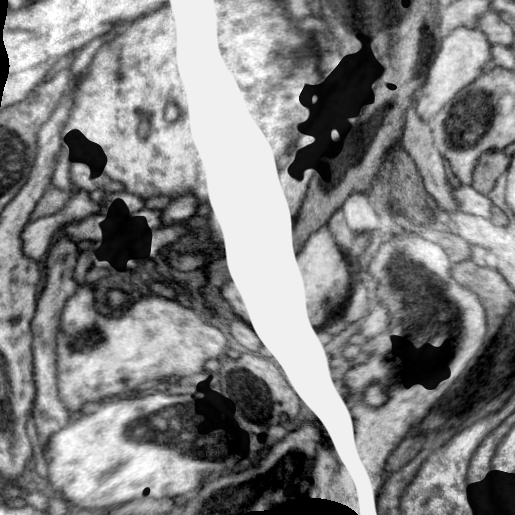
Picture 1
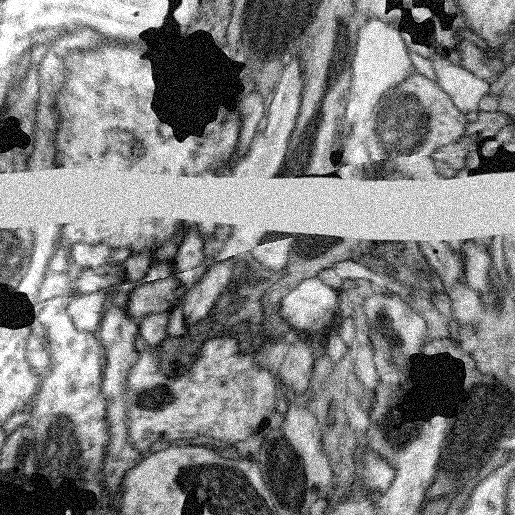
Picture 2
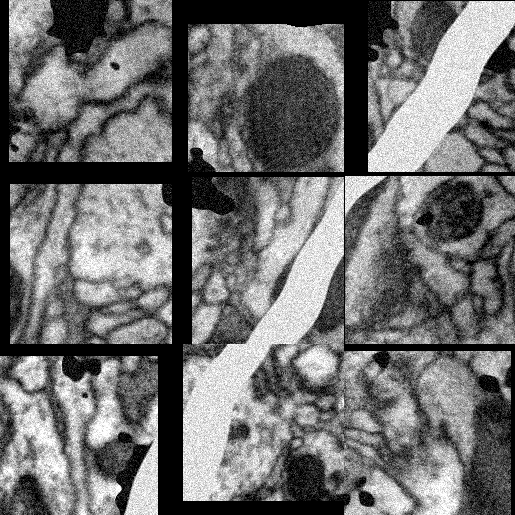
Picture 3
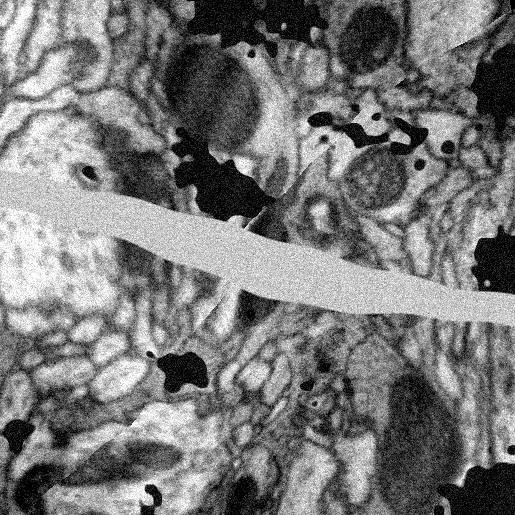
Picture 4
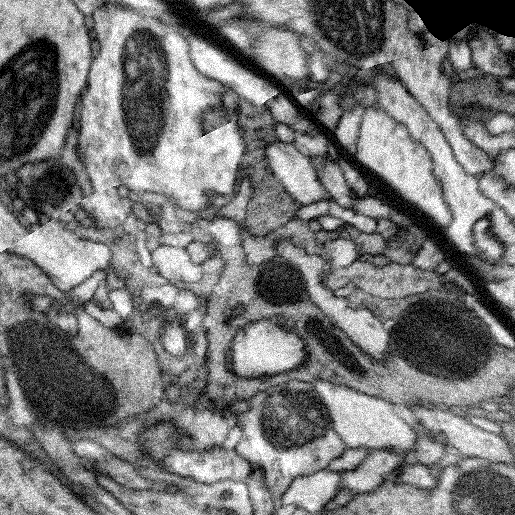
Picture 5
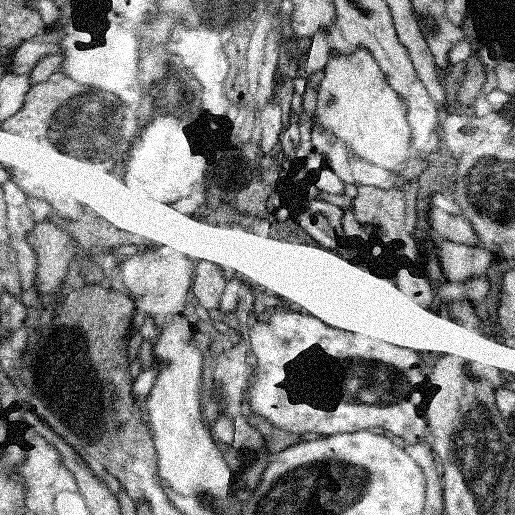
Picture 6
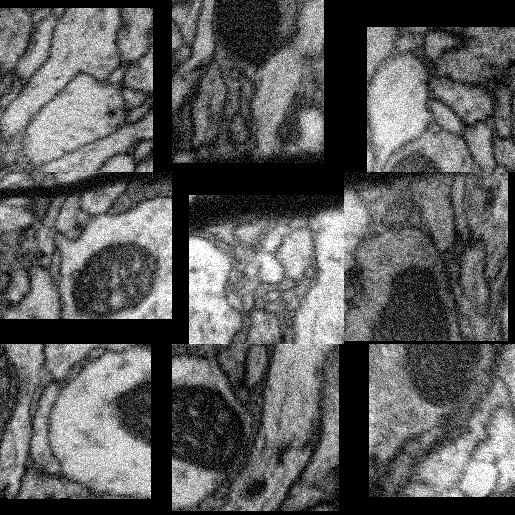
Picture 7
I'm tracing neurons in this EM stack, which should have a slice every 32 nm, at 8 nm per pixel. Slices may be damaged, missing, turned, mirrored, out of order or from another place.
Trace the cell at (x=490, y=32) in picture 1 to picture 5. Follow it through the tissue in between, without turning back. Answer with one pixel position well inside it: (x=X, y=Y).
(x=380, y=463)

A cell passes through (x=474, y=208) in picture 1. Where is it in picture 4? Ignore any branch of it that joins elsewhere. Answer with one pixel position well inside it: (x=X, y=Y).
(x=417, y=243)

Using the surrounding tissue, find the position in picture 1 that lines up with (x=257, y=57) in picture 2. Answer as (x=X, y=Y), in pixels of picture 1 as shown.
(x=338, y=21)

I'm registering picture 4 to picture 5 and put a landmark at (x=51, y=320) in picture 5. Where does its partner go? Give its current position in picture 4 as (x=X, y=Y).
(x=370, y=469)

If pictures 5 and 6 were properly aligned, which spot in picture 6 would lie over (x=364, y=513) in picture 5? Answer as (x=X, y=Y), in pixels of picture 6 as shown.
(x=1, y=44)

